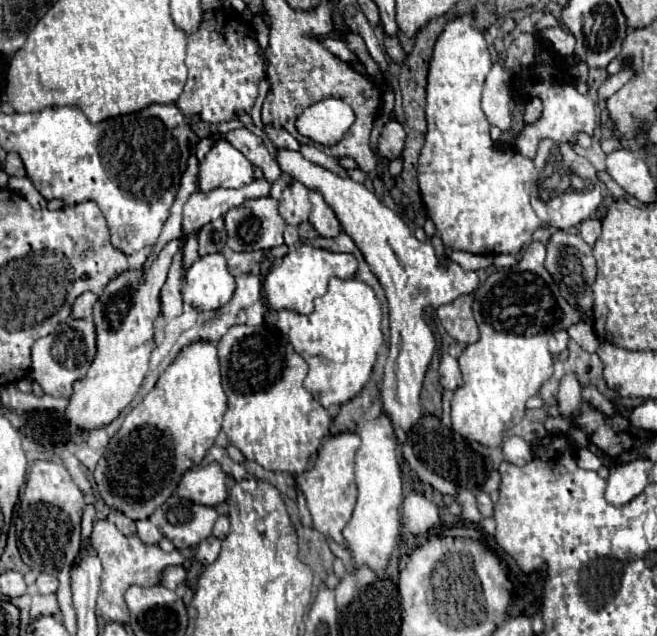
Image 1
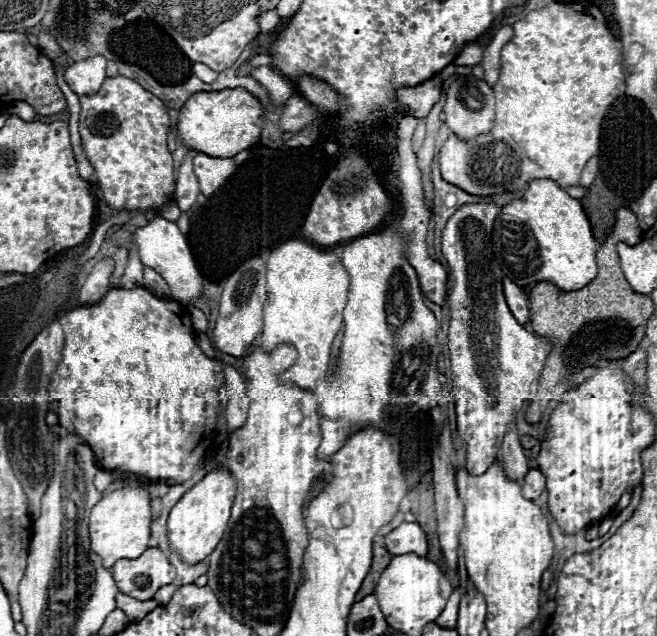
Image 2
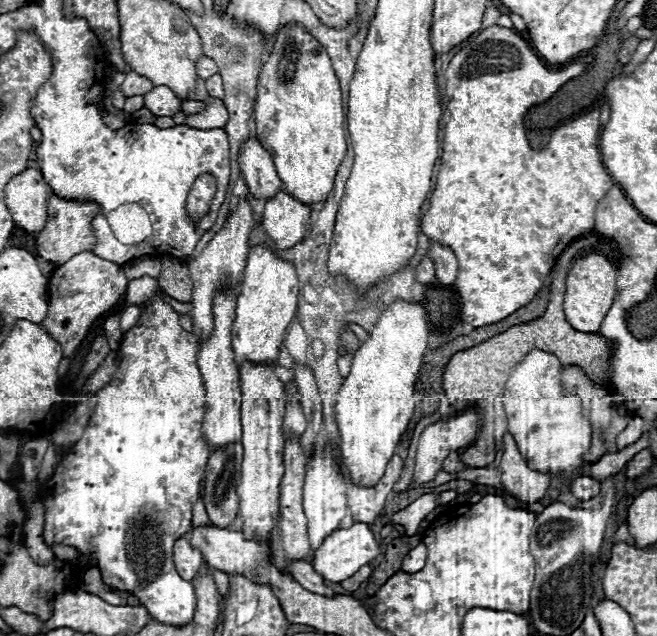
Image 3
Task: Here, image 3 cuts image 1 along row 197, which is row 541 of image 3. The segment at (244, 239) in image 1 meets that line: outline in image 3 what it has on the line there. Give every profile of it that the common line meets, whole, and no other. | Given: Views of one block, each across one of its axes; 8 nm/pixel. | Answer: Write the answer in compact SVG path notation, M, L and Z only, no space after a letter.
M242 362L240 366L242 378L242 446L244 446L244 462L242 462L242 480L238 486L240 508L238 516L242 520L242 532L248 538L260 538L270 542L272 528L276 524L278 514L278 486L284 476L284 384L274 374L274 364L254 364Z

